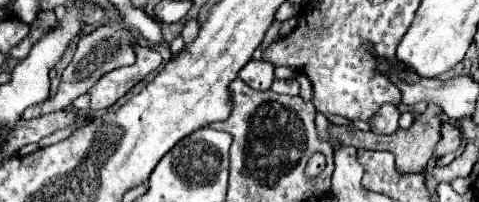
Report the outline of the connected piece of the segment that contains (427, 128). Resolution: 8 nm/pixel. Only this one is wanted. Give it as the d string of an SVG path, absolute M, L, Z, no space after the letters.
M430 104L408 130L396 130L390 136L378 136L374 132L362 132L354 126L338 126L338 124L330 124L330 136L338 138L342 144L354 146L354 148L366 148L366 150L390 150L396 156L396 170L400 174L422 174L428 160L432 158L432 144L436 144L436 140L440 138L440 108L436 108L436 104Z

